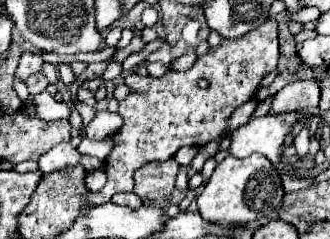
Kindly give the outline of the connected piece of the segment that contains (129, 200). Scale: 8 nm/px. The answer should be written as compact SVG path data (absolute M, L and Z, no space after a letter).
M116 194L112 198L114 204L120 204L120 206L130 206L130 208L140 208L144 204L144 200L136 194Z

